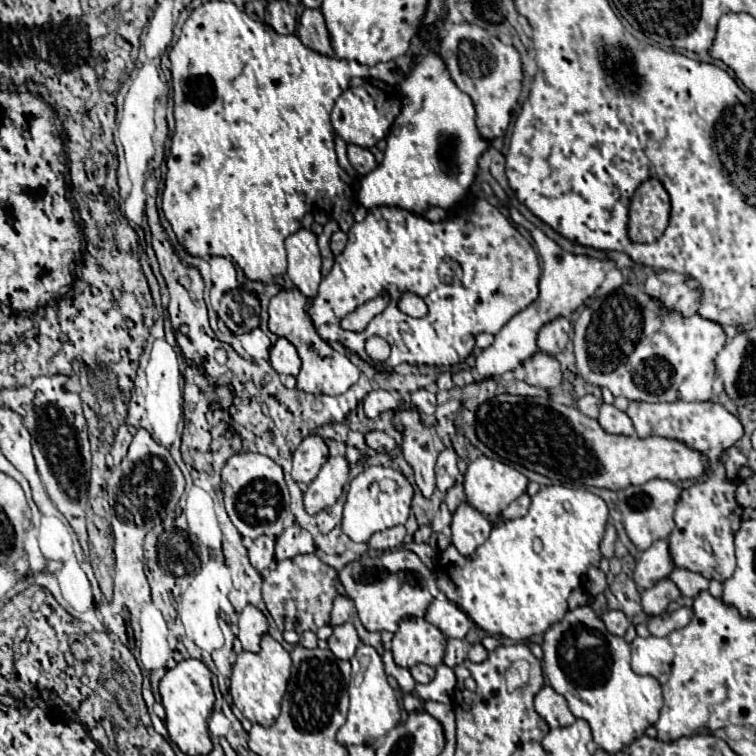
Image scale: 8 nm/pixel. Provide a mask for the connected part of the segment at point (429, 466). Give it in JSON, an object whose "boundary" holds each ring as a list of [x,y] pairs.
{"boundary":[[[397,410],[393,416],[393,422],[401,426],[401,432],[405,436],[403,440],[403,454],[405,460],[415,470],[415,482],[425,498],[431,498],[435,490],[435,474],[433,466],[437,460],[437,450],[433,444],[433,434],[427,426],[423,426],[419,414],[415,410]]]}

